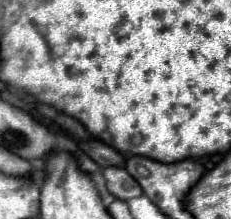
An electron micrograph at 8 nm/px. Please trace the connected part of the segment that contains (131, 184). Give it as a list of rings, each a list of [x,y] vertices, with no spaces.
[[[107,167],[103,175],[107,181],[107,191],[117,199],[129,201],[133,197],[143,195],[143,189],[137,185],[137,181],[133,181],[133,177],[129,177],[129,173],[123,167]]]

